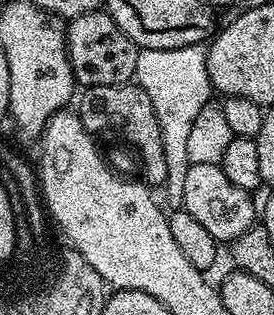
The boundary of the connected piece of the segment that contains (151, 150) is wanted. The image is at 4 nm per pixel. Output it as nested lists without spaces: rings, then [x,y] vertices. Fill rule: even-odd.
[[[136,83],[121,85],[92,85],[82,90],[83,98],[79,101],[77,112],[81,123],[92,135],[100,135],[106,129],[120,133],[133,148],[139,152],[143,160],[143,169],[147,172],[145,181],[148,186],[162,186],[166,179],[165,153],[162,151],[161,127],[158,126],[157,115],[154,114],[149,97]]]

